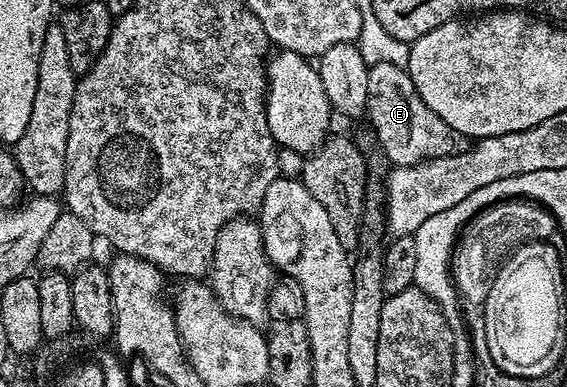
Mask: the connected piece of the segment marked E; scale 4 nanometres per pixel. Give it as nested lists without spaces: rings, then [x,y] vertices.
[[[372,64],[367,73],[367,105],[369,123],[377,133],[380,150],[392,166],[410,167],[425,160],[452,155],[460,146],[460,138],[443,117],[431,113],[423,105],[423,97],[415,89],[408,70],[399,65]]]

